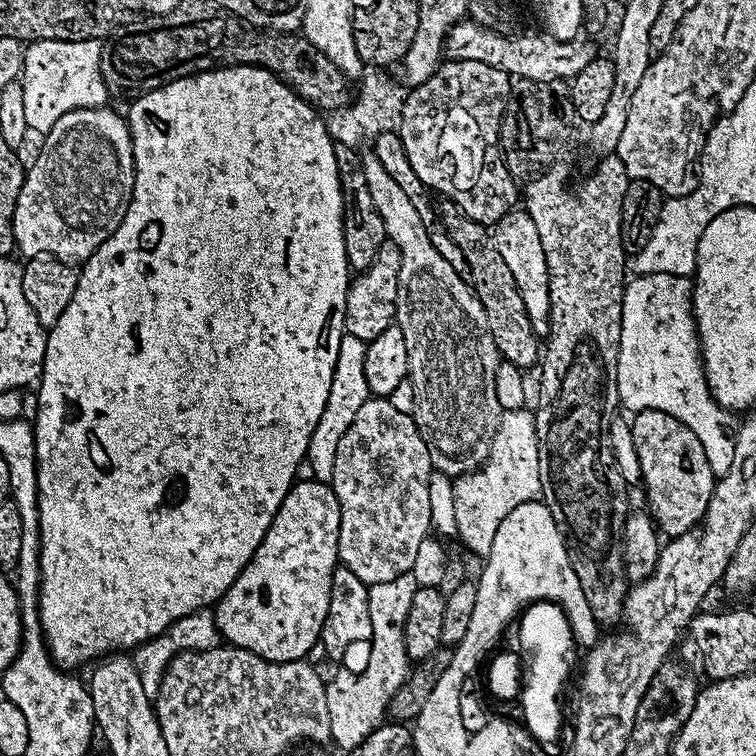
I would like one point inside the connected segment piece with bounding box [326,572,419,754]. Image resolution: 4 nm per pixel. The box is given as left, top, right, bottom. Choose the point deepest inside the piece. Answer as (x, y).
(358, 704)

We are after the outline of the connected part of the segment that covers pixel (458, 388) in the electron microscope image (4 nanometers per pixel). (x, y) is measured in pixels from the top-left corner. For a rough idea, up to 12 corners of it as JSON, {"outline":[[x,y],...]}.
{"outline":[[363,162],[401,254],[394,320],[433,469],[488,459],[502,357],[406,190]]}

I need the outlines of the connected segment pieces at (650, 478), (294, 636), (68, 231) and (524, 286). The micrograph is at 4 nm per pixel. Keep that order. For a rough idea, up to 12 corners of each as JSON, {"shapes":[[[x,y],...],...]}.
{"shapes":[[[631,417],[646,508],[671,538],[697,527],[718,479],[698,434]],[[293,483],[214,605],[231,647],[304,660],[338,566],[331,483]],[[62,114],[12,219],[24,258],[83,262],[132,198],[130,124]],[[523,210],[494,225],[538,338],[548,335],[546,250]]]}

